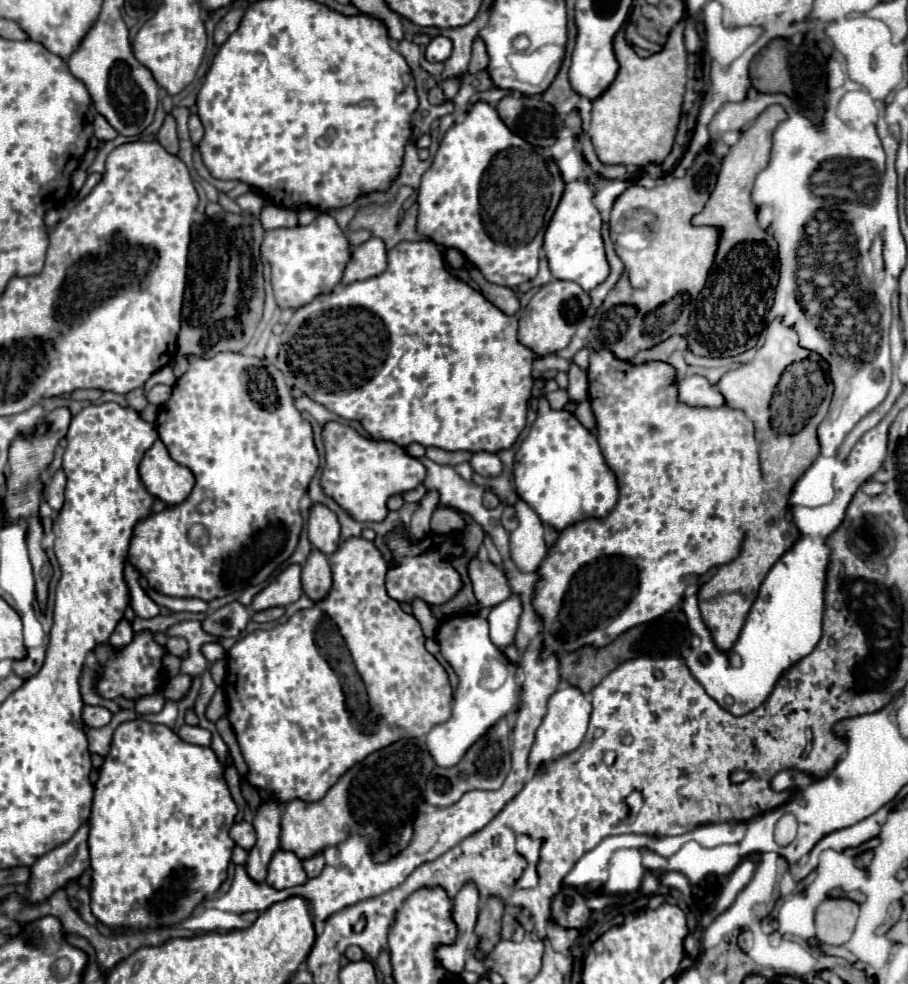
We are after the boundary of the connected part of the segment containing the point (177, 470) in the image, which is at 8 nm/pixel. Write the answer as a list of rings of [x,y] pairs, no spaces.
[[[159,439],[141,461],[141,479],[149,493],[169,505],[183,503],[195,485],[193,473],[173,461]]]

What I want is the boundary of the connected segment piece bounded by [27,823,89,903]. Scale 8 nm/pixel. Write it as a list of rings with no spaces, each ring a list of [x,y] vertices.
[[[89,823],[63,845],[55,847],[47,855],[39,857],[31,867],[29,879],[29,903],[45,901],[53,891],[63,889],[71,879],[79,877],[89,867]]]

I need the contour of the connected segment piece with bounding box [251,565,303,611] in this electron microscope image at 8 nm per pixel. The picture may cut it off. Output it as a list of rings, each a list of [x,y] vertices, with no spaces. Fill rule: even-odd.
[[[289,565],[273,583],[269,583],[259,595],[255,595],[253,611],[269,607],[287,607],[301,597],[301,565]]]

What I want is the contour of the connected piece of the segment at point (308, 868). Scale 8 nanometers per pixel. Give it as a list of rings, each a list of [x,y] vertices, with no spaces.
[[[317,853],[309,859],[303,859],[303,869],[307,873],[307,877],[317,877],[321,873],[321,869],[325,867],[325,859],[323,859],[323,853]]]

